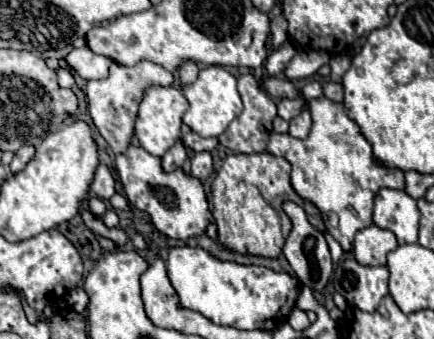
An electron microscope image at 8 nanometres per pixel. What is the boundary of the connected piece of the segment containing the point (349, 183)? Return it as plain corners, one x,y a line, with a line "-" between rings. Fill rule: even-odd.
325,96
309,100
309,112
315,114
311,132
305,140
293,138
289,134
271,132
267,142
267,152
273,156
283,156
291,164
291,186
293,190
313,202
327,226
327,232
341,244
345,252
353,250
353,238
361,228
373,224
373,198
385,188
405,188
403,172
387,170
379,166
373,158
371,144
361,136
359,126
345,114
339,102
-
391,172
391,174
387,174

